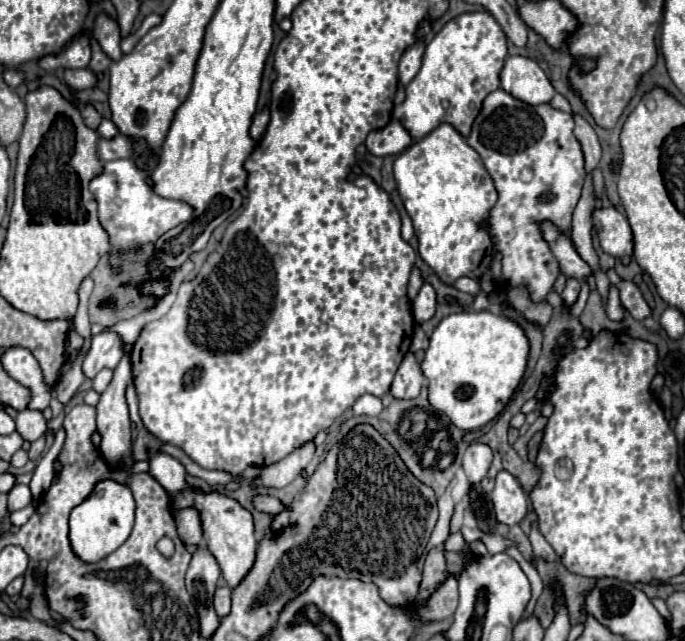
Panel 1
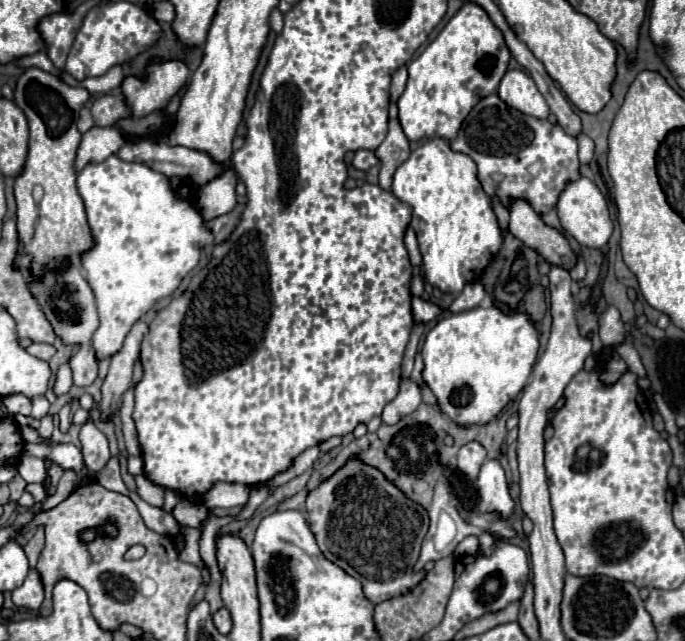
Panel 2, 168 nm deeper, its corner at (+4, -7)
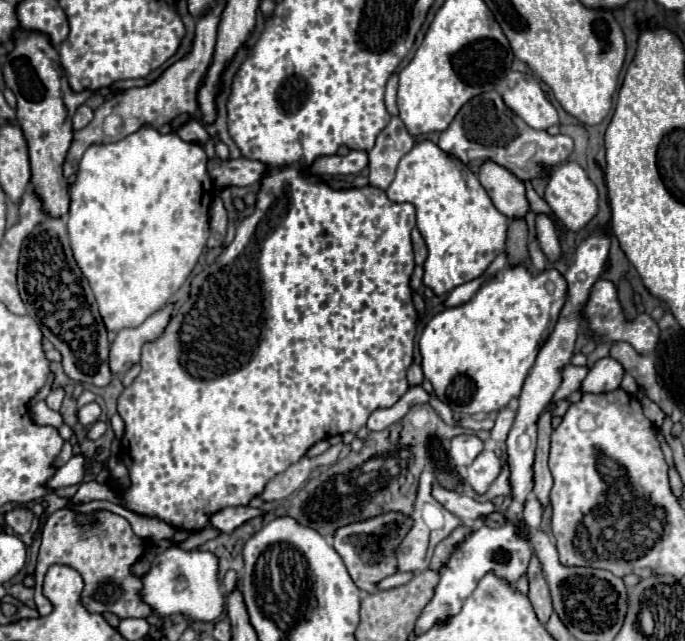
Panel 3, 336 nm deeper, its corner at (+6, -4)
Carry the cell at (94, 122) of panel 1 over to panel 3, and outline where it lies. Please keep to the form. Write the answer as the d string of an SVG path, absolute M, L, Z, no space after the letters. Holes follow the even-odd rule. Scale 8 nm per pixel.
M81 105L73 117L73 129L83 129L93 119L93 109L87 105Z

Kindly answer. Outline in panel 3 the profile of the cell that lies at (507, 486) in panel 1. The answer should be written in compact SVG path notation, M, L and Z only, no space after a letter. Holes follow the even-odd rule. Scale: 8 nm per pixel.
M483 451L467 467L467 483L475 489L475 493L485 495L491 483L497 479L499 471L501 471L501 459L493 451Z

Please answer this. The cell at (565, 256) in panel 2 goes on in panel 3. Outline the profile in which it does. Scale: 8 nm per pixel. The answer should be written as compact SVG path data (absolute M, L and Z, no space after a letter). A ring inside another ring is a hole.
M483 163L479 171L481 185L489 193L495 207L509 219L523 219L529 211L525 185L507 169L495 163Z

